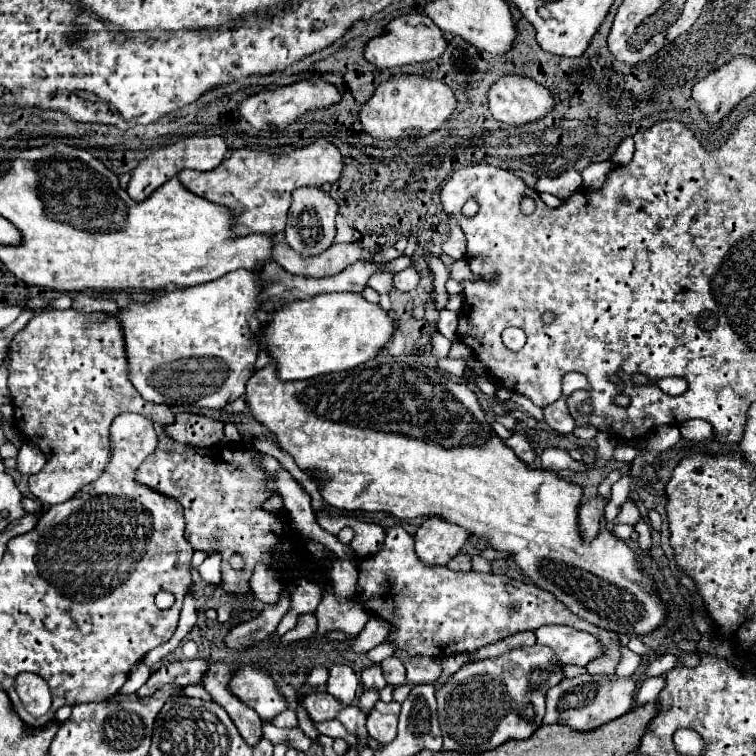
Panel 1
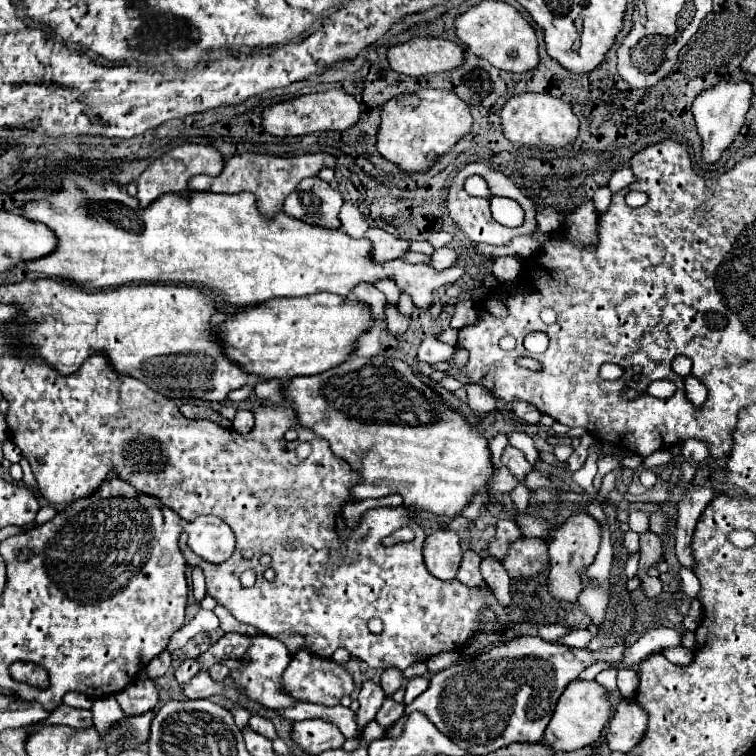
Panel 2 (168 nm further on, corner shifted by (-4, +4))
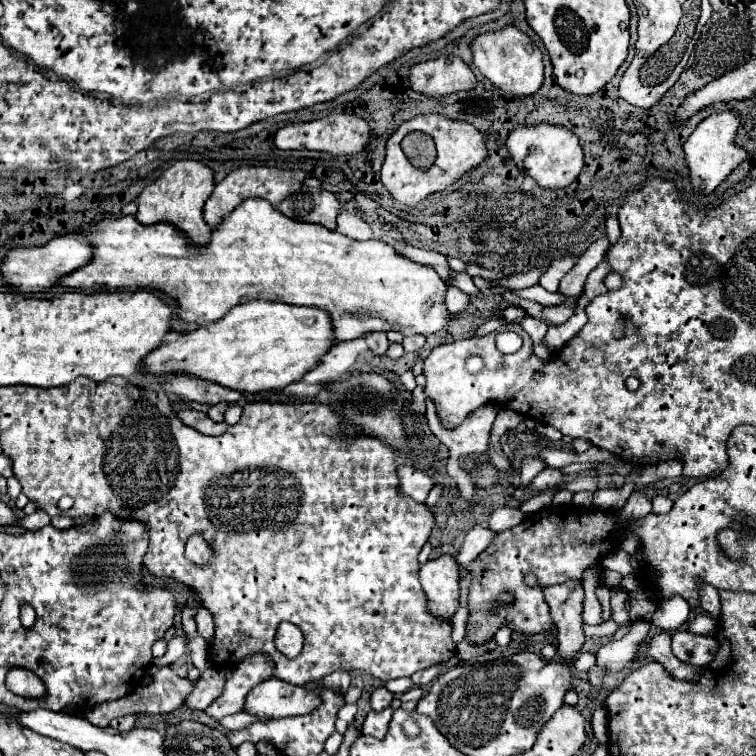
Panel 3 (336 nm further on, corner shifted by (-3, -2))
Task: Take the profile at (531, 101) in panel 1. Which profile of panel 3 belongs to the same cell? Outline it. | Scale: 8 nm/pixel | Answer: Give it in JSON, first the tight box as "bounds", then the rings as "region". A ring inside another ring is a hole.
{"bounds":[506,123,584,191],"region":[[[540,123],[536,127],[516,125],[510,131],[506,147],[508,147],[514,163],[526,175],[530,175],[542,189],[554,191],[554,189],[570,187],[578,179],[582,165],[584,165],[578,137],[574,133],[570,133],[566,127],[556,127],[556,125],[548,125],[548,123]]]}

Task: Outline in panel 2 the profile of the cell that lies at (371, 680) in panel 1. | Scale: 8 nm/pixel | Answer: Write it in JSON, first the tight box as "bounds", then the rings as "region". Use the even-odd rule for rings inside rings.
{"bounds":[357,681,385,731],"region":[[[365,681],[361,687],[361,693],[359,693],[359,705],[361,707],[357,711],[357,723],[359,723],[361,731],[375,717],[375,713],[383,701],[385,701],[385,691],[381,689],[381,685],[375,681]]]}

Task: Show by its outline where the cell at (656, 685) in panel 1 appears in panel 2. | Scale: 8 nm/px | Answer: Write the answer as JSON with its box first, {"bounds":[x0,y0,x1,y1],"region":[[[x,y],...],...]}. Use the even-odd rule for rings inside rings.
{"bounds":[607,697,647,753],"region":[[[635,697],[621,699],[615,707],[613,719],[607,727],[607,745],[611,751],[629,753],[645,735],[647,729],[647,713],[641,709],[641,703]]]}

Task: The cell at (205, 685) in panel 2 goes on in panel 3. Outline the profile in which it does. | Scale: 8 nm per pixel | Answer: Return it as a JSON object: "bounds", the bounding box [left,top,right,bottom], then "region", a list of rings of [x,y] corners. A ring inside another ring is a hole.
{"bounds":[86,665,192,727],"region":[[[164,665],[162,669],[158,669],[154,673],[154,681],[150,685],[140,685],[136,687],[136,691],[132,691],[130,695],[126,695],[124,699],[116,699],[112,703],[100,703],[96,707],[92,707],[88,713],[86,713],[86,719],[96,725],[96,727],[108,727],[108,723],[114,719],[114,717],[122,717],[122,715],[138,715],[138,713],[170,713],[174,711],[176,707],[182,707],[184,705],[184,699],[186,695],[192,691],[192,683],[188,679],[180,679],[172,669],[170,665]]]}

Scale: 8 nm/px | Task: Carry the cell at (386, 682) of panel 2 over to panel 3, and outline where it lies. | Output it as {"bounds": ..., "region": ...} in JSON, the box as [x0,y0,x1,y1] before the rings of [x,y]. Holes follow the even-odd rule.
{"bounds":[370,687,394,711],"region":[[[378,687],[378,689],[372,693],[372,697],[370,697],[370,707],[372,707],[374,711],[382,711],[382,709],[386,709],[386,707],[392,703],[392,699],[394,699],[394,695],[392,695],[386,687]]]}

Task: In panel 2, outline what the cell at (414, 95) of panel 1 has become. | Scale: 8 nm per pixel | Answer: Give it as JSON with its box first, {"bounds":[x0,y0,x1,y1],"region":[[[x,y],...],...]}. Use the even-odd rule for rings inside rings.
{"bounds":[377,89,471,171],"region":[[[421,89],[415,93],[415,105],[401,105],[397,99],[389,99],[381,109],[381,125],[377,131],[377,151],[397,163],[401,169],[425,171],[439,155],[445,155],[453,143],[457,143],[471,129],[469,105],[461,101],[451,89]]]}

